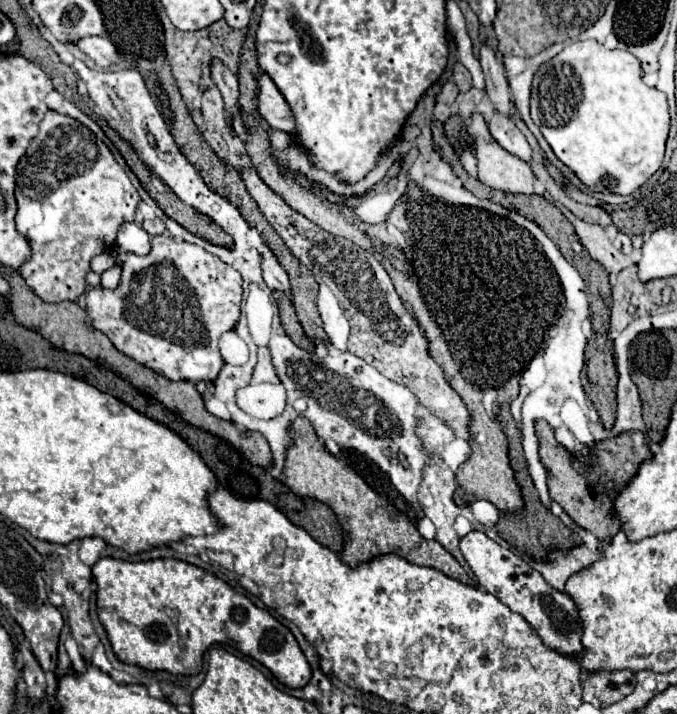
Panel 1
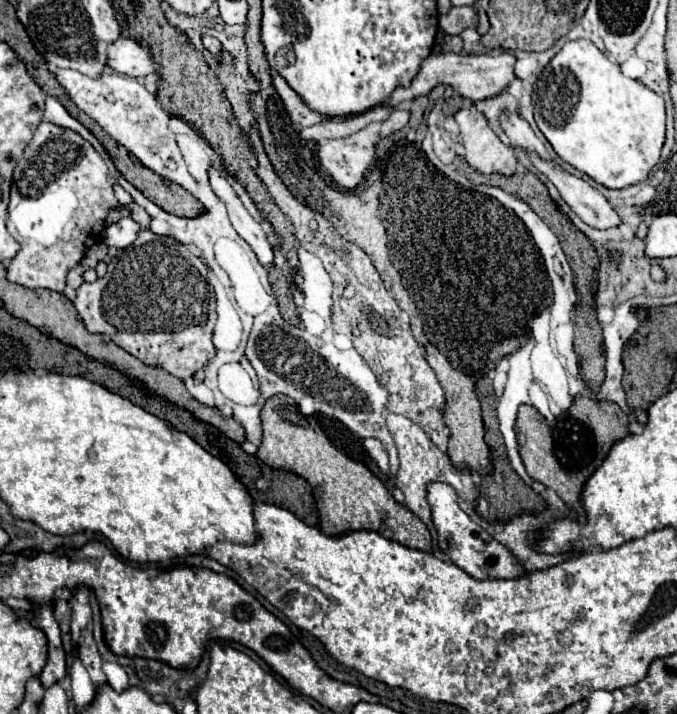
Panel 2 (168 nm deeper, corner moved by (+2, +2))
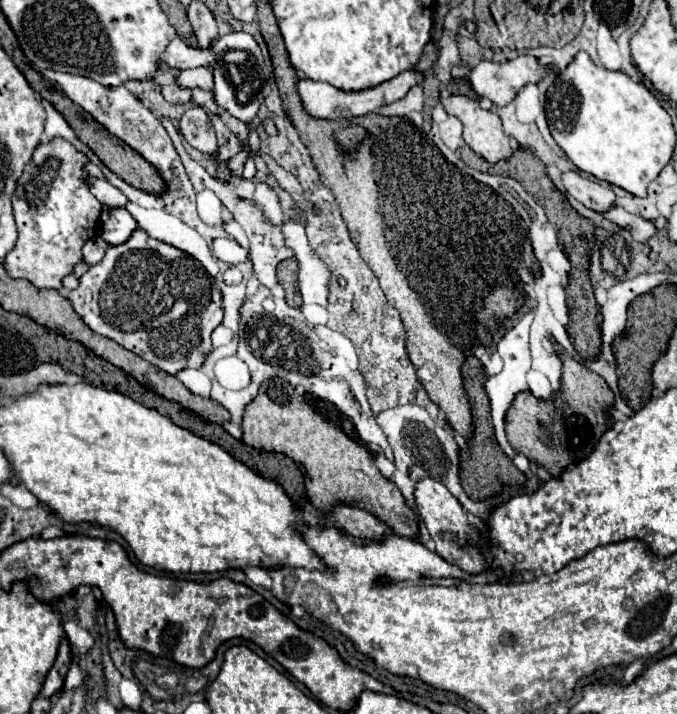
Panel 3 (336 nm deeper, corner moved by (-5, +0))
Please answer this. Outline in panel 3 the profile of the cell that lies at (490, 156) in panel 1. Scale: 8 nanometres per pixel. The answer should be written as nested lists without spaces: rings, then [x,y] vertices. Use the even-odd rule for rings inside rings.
[[[466,96],[444,98],[444,108],[448,114],[456,116],[462,122],[464,142],[486,162],[496,164],[512,156],[512,142],[502,132],[500,118],[494,112],[482,110],[478,102]]]

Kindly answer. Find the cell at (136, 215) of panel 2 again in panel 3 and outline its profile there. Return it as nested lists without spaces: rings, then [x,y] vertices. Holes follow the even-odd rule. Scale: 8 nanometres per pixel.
[[[90,178],[90,192],[98,198],[98,202],[102,204],[104,210],[126,208],[126,204],[128,204],[128,198],[118,188],[112,188],[112,184],[108,184],[106,180],[100,180],[100,178]]]

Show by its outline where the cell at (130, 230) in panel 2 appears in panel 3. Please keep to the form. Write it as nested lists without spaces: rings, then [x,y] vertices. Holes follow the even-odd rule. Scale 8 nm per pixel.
[[[118,208],[112,212],[102,212],[100,224],[102,224],[100,236],[112,246],[124,244],[132,236],[132,232],[138,228],[132,214],[124,208]]]

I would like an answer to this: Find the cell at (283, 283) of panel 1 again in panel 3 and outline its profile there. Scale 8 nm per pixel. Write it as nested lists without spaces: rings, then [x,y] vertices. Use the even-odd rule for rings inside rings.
[[[202,108],[188,110],[180,120],[180,134],[186,138],[186,142],[200,150],[202,154],[210,156],[210,160],[218,162],[218,144],[214,136],[214,128],[210,124],[208,114]]]

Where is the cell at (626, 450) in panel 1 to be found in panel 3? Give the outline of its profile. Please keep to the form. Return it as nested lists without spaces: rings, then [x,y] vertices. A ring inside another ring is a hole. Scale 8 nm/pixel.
[[[564,356],[562,388],[552,400],[536,400],[532,394],[518,394],[506,414],[506,436],[514,450],[524,454],[530,462],[544,466],[550,476],[560,478],[566,466],[584,460],[598,444],[600,436],[610,428],[610,410],[614,408],[614,394],[608,384],[580,362]]]

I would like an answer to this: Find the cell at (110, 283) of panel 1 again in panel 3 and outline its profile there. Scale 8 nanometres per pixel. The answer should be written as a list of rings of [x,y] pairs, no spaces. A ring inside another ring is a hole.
[[[96,238],[96,240],[88,240],[82,248],[82,254],[84,254],[84,262],[94,266],[98,264],[102,258],[104,258],[104,252],[106,252],[108,244],[102,240],[102,238]]]

